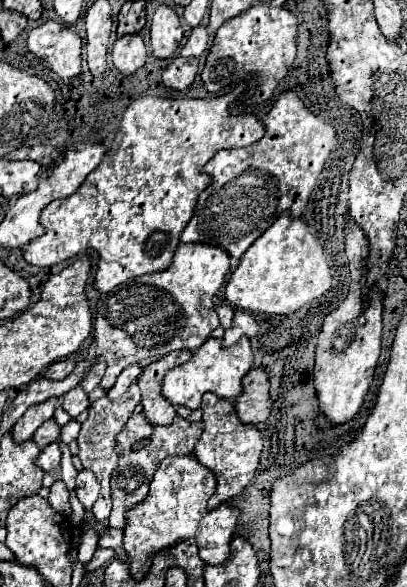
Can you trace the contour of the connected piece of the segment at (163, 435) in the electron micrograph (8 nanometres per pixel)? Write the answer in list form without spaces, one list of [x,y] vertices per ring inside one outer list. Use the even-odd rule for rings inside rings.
[[[143,413],[131,415],[131,419],[125,423],[121,433],[117,435],[117,451],[119,451],[119,465],[113,471],[111,477],[111,499],[113,499],[113,511],[109,517],[109,525],[123,529],[125,527],[125,513],[141,503],[149,493],[149,481],[153,479],[153,473],[157,471],[159,463],[169,455],[189,455],[197,443],[197,439],[203,433],[203,423],[191,423],[181,417],[175,417],[171,425],[151,425],[147,423]]]

